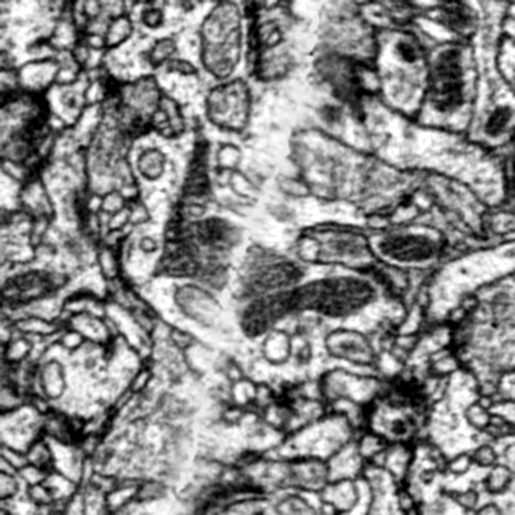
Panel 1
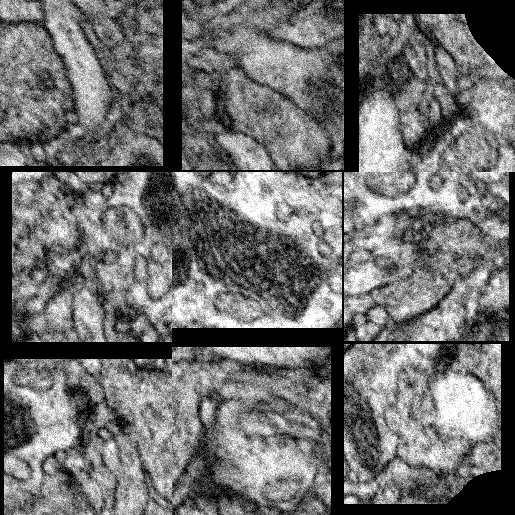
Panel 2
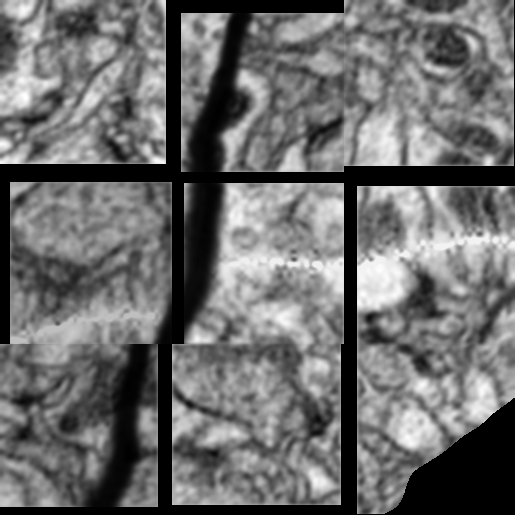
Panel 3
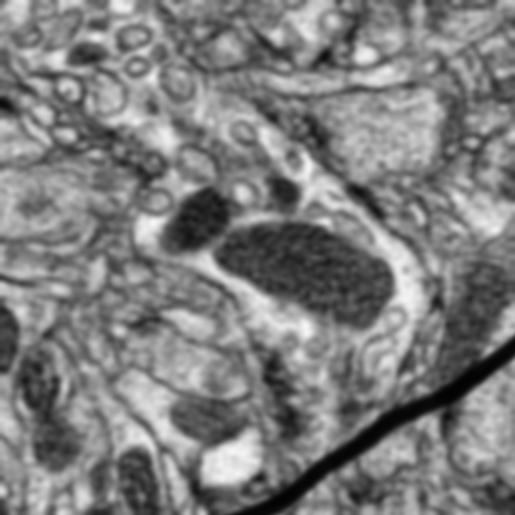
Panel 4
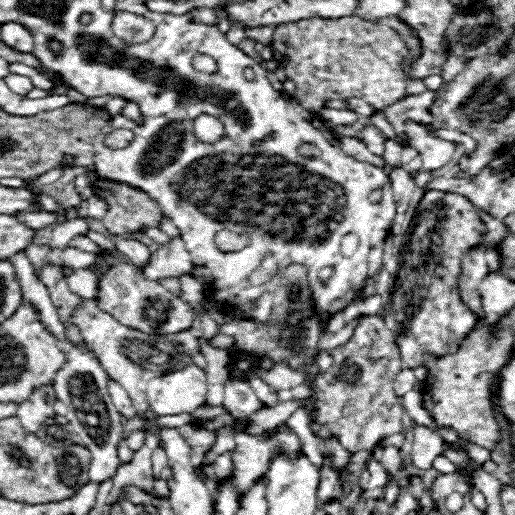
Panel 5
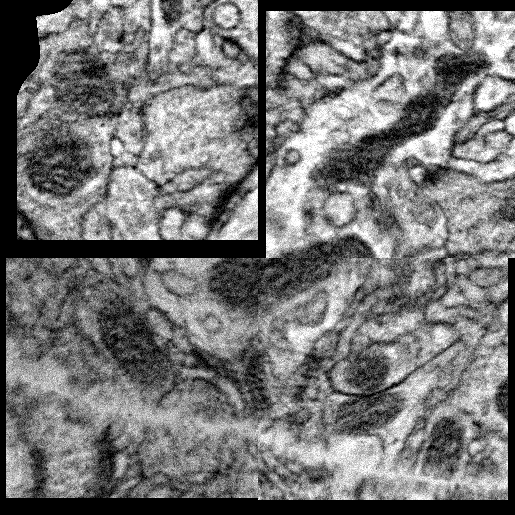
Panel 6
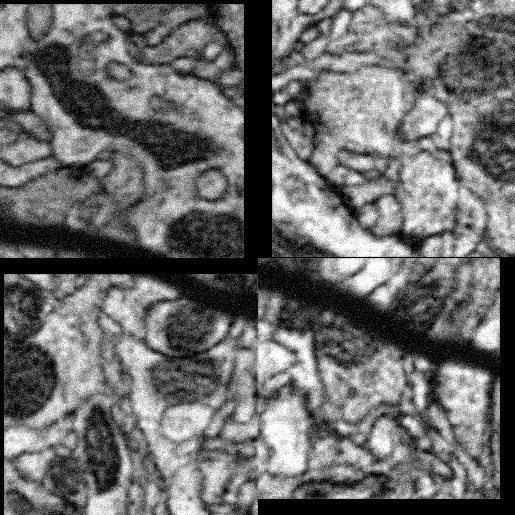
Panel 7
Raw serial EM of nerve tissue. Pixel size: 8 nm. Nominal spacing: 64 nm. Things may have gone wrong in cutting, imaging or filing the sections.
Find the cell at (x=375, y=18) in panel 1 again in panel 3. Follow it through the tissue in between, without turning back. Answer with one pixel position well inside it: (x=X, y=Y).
(x=477, y=265)

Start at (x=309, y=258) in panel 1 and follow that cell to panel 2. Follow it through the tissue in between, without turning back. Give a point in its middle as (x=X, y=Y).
(x=222, y=176)

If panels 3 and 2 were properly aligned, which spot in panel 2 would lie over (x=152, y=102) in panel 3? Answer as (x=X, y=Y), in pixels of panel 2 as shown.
(x=125, y=296)

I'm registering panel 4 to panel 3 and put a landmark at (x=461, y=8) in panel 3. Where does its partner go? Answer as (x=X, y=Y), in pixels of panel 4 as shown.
(x=0, y=377)

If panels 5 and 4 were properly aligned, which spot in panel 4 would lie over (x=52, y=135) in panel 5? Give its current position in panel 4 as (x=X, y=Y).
(x=87, y=194)

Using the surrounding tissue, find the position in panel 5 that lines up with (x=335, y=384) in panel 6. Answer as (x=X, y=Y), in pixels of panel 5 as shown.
(x=194, y=319)

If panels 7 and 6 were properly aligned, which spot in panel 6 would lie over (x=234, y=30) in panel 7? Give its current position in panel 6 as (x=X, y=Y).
(x=276, y=58)

